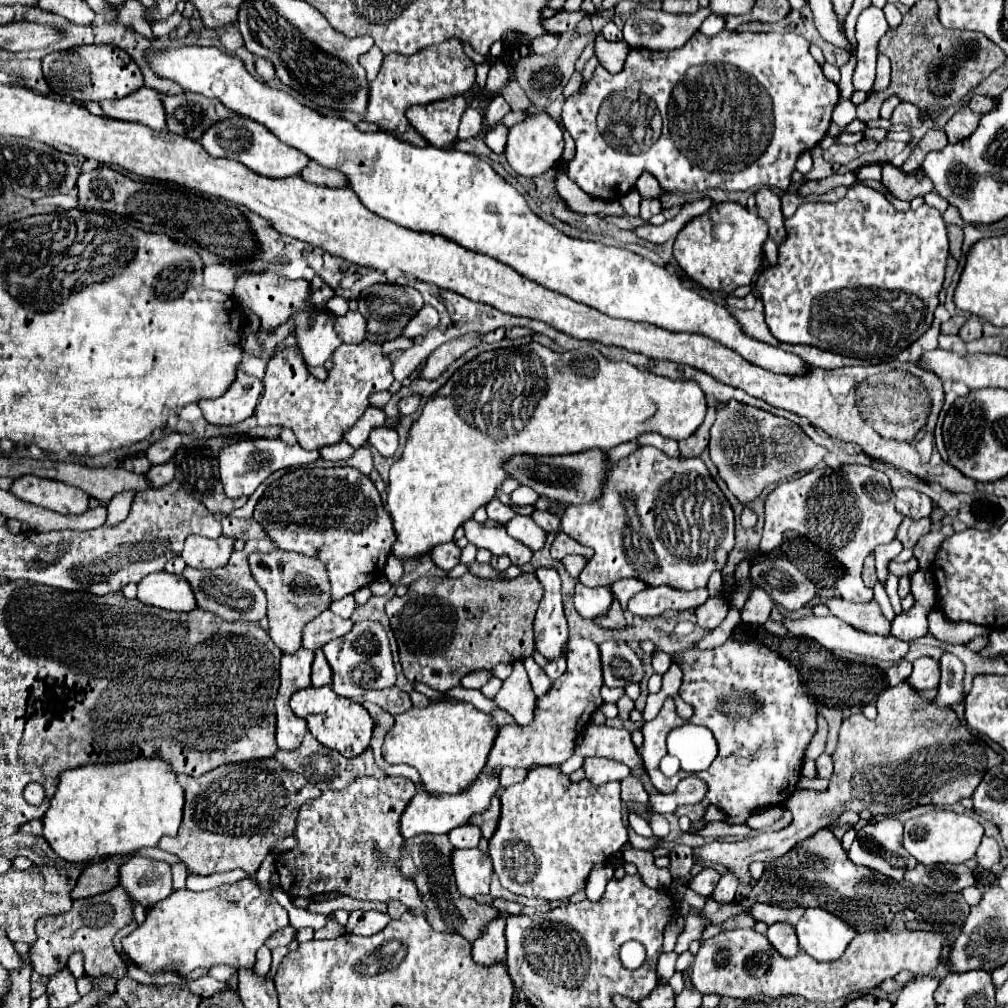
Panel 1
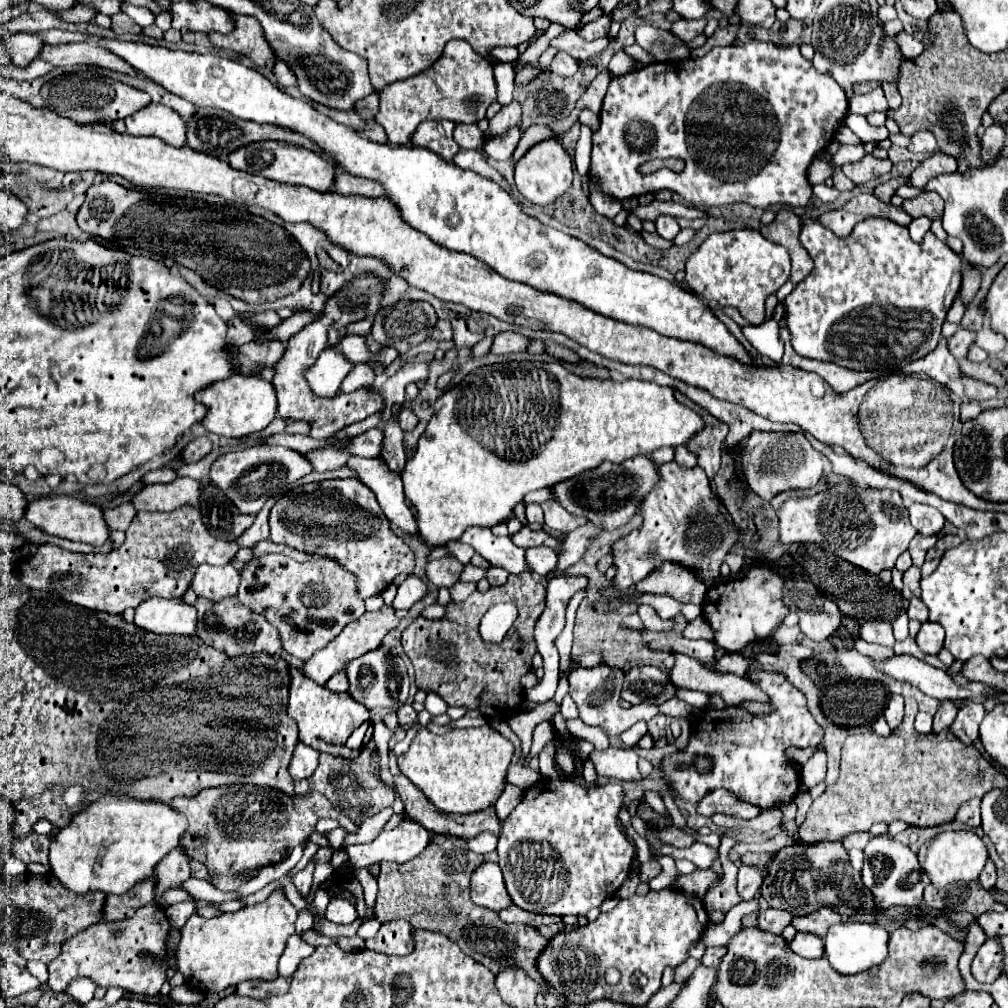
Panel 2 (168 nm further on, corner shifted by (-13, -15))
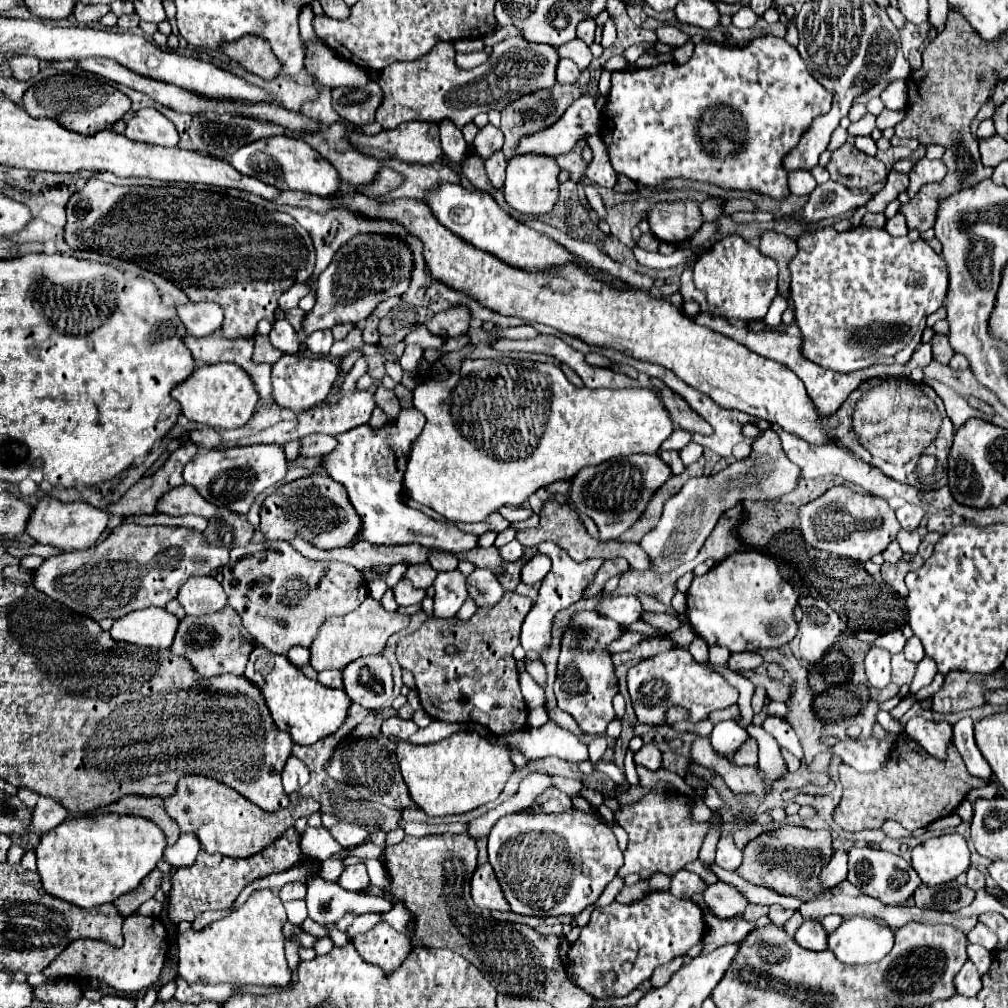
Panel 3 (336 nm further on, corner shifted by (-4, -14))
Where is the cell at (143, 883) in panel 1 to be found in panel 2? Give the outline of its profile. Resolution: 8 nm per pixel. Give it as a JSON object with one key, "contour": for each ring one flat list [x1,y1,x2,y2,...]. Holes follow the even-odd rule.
{"contour":[[174,848,160,864,156,866,156,898,168,888,178,888,184,880,190,878,190,858,184,848]]}

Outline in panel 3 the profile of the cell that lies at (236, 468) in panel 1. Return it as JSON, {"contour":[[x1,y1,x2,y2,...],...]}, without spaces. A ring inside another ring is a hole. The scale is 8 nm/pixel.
{"contour":[[249,445,197,453,183,469,183,479,187,485,193,485,209,503,217,507,225,505,227,509,245,515,255,497,267,487,279,483,287,475,287,469,289,463,281,445]]}

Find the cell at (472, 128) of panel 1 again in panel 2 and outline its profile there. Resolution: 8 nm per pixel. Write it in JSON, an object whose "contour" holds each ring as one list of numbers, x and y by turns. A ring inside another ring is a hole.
{"contour":[[456,124,454,140,458,142,460,148,478,150,484,144,484,134,478,130,476,124]]}

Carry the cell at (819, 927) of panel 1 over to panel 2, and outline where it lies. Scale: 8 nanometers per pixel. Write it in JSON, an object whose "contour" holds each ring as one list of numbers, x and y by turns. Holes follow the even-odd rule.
{"contour":[[840,922,828,930,828,936,824,938,826,952,824,956,830,960,832,968,836,968,840,974,858,974,872,966,878,966,888,956,888,940,890,932,878,924,850,924]]}

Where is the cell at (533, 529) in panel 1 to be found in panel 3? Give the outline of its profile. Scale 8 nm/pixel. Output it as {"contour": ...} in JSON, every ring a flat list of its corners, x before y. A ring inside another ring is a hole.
{"contour":[[535,555,533,559,529,559,523,569,521,569,521,581,523,583,539,583,551,569,551,559,547,555]]}

